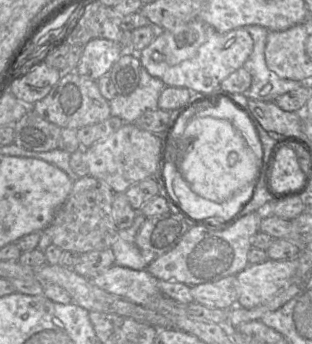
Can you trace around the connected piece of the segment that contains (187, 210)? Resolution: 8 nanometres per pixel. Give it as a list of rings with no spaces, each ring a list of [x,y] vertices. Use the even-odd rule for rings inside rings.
[[[227,98],[215,103],[195,101],[178,117],[169,138],[163,178],[174,204],[193,220],[226,223],[251,200],[253,186],[260,177],[263,148],[253,122],[242,107]]]

